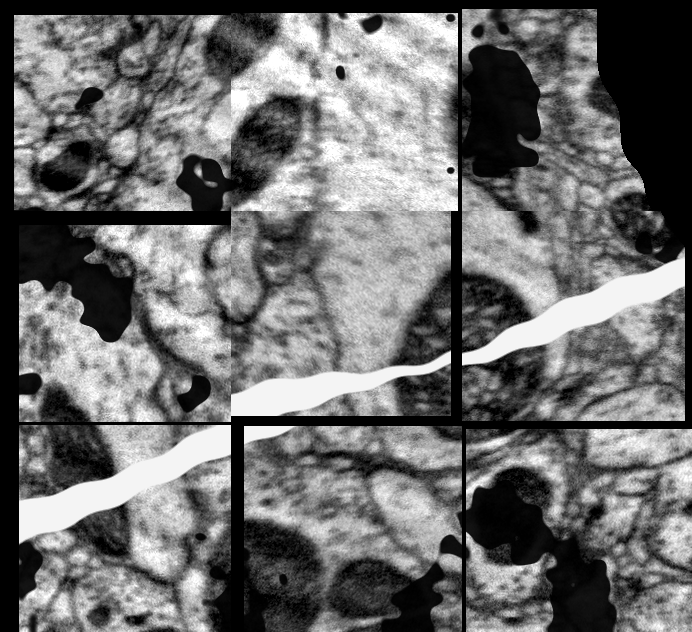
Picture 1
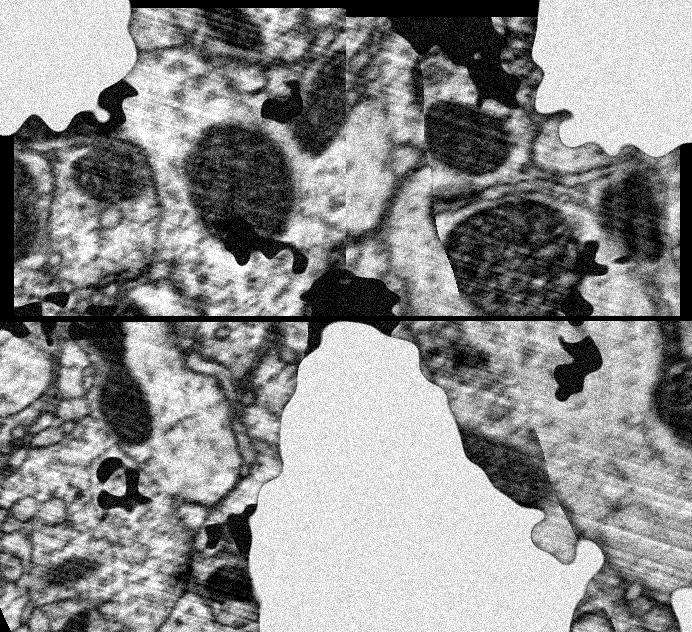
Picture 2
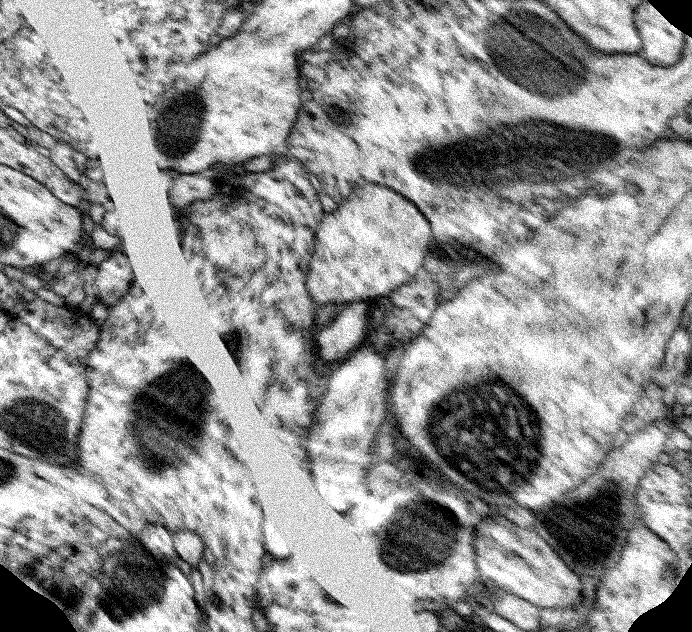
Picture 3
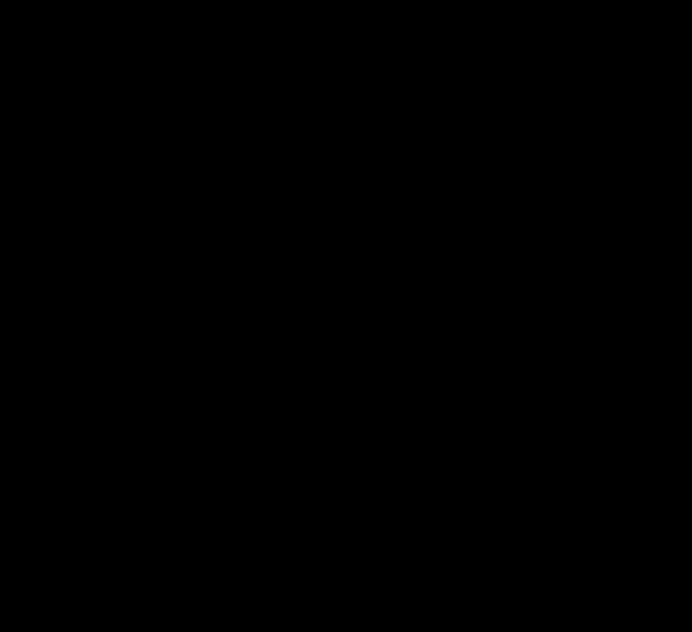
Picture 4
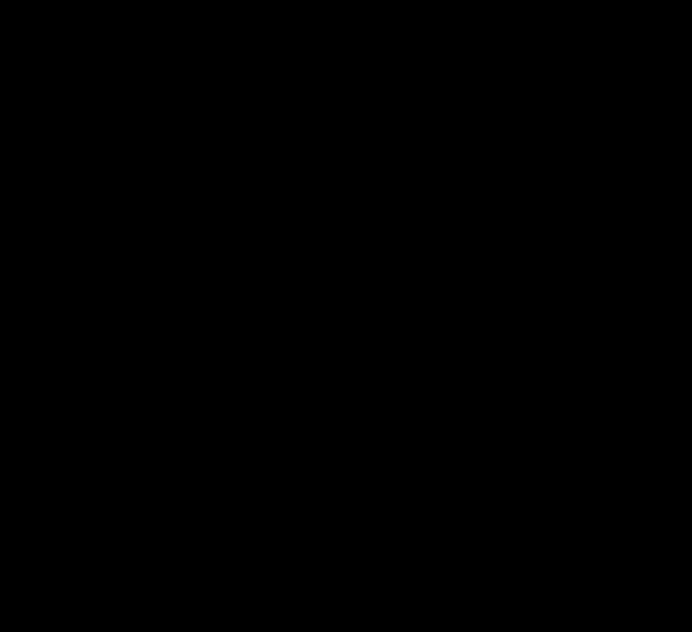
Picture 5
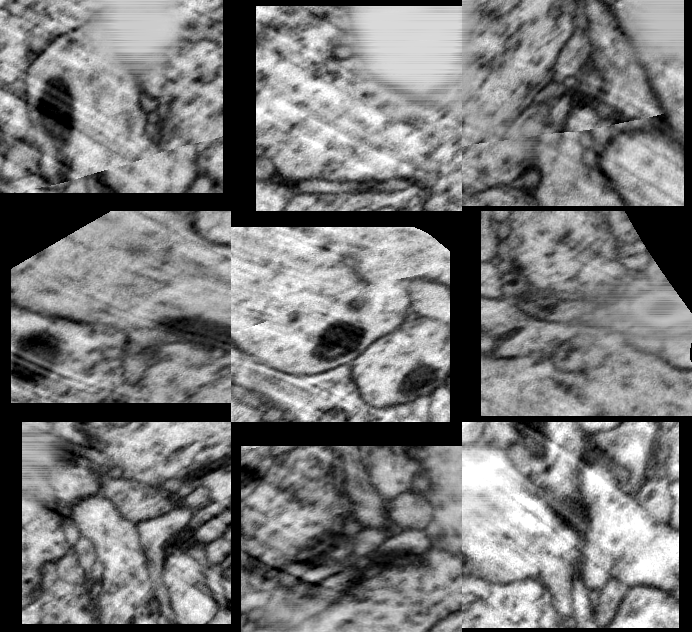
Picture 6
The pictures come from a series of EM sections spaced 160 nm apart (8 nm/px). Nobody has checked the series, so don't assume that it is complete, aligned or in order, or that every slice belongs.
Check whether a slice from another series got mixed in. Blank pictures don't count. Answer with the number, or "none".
none

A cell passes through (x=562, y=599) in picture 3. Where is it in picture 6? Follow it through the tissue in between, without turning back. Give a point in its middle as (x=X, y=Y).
(x=406, y=362)

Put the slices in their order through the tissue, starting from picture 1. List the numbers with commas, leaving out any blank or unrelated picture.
1, 2, 3, 6

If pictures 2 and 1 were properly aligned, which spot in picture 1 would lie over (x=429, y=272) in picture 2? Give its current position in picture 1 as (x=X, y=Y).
(x=379, y=350)

